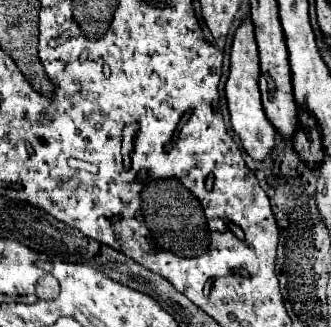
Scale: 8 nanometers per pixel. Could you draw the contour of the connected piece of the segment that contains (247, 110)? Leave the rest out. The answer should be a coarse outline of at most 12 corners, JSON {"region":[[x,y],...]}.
{"region":[[244,18],[232,40],[226,100],[232,130],[256,162],[276,130],[260,100],[254,26]]}

